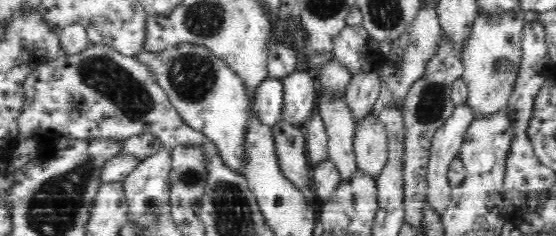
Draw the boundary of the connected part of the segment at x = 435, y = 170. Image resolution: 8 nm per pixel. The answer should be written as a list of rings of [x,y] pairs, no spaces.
[[[464,105],[464,107],[456,107],[454,113],[452,113],[452,117],[445,121],[442,129],[436,131],[436,135],[433,136],[431,141],[431,148],[429,151],[430,157],[428,165],[425,167],[427,173],[427,193],[425,197],[428,202],[430,202],[430,206],[434,208],[437,215],[444,215],[446,209],[448,209],[448,206],[451,204],[453,187],[448,179],[449,167],[452,160],[459,156],[460,147],[462,147],[464,139],[466,139],[466,133],[468,129],[470,129],[472,123],[473,113],[471,112],[471,109],[469,109],[467,105]]]

